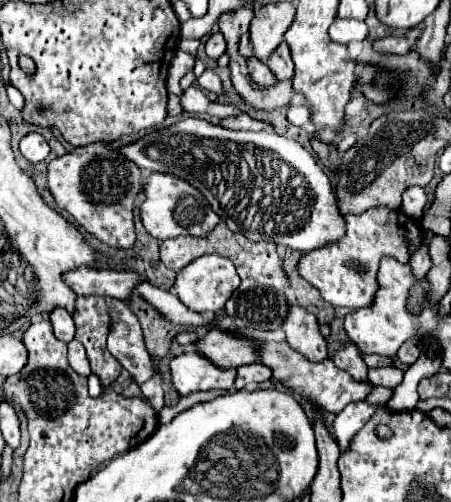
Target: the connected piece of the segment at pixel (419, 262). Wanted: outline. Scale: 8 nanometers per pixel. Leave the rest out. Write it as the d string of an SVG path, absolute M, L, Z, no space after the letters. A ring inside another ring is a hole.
M426 232L428 236L426 236L426 244L422 244L422 248L412 256L412 260L410 260L410 268L412 268L412 272L414 272L414 276L418 276L418 278L424 278L426 276L426 272L428 272L428 268L430 268L430 256L428 256L428 244L430 244L430 240L434 238L434 234L430 234L430 232Z

